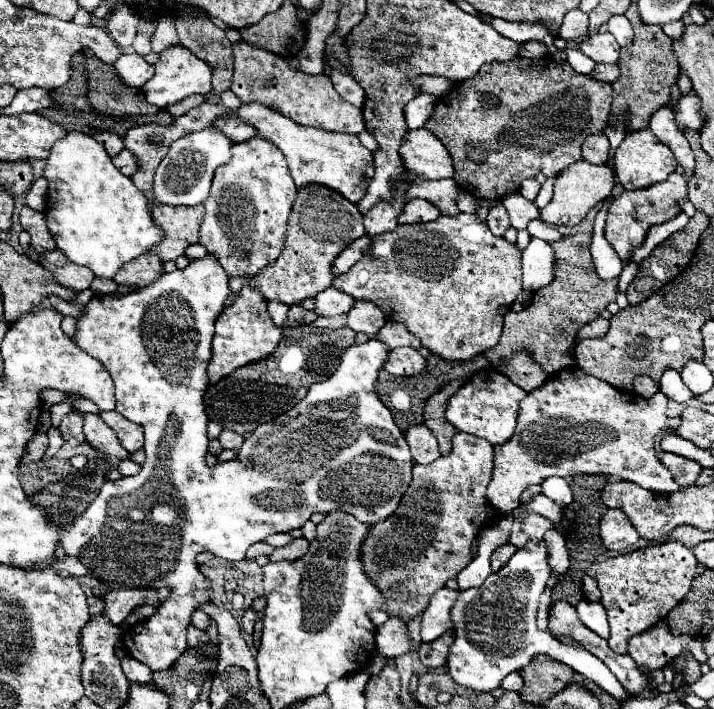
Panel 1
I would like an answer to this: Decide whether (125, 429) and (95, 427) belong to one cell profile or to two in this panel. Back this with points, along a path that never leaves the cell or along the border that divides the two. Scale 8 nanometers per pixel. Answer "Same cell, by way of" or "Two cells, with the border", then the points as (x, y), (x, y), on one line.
Two cells, with the border (99, 415), (99, 418), (115, 431), (123, 448), (130, 453)

